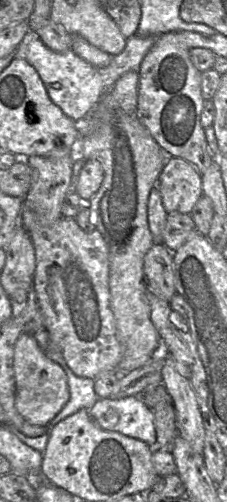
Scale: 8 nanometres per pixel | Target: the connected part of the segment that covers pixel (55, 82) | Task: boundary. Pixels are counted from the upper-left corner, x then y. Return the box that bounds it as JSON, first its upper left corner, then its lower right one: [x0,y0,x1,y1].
[20,29,127,121]

